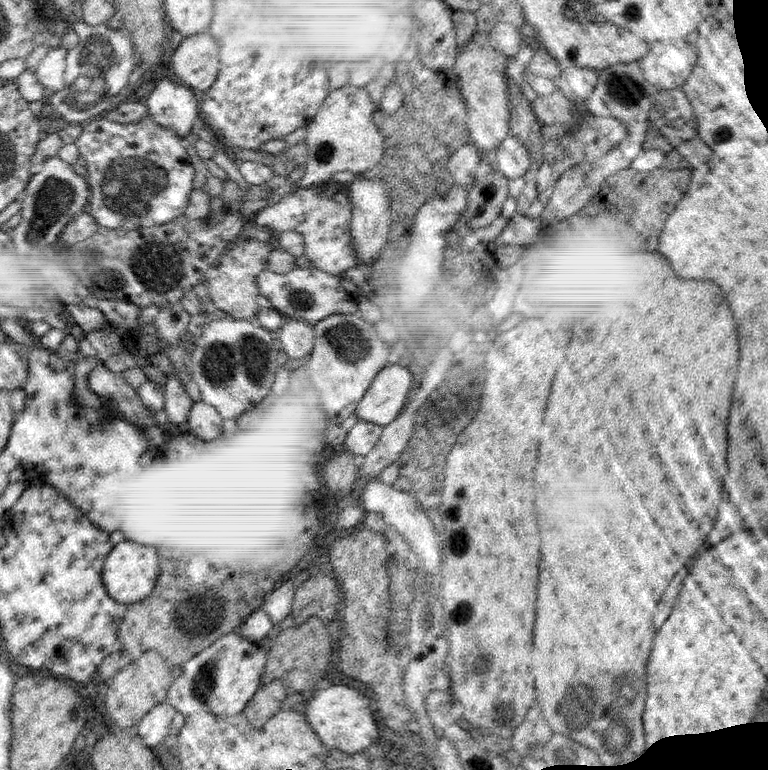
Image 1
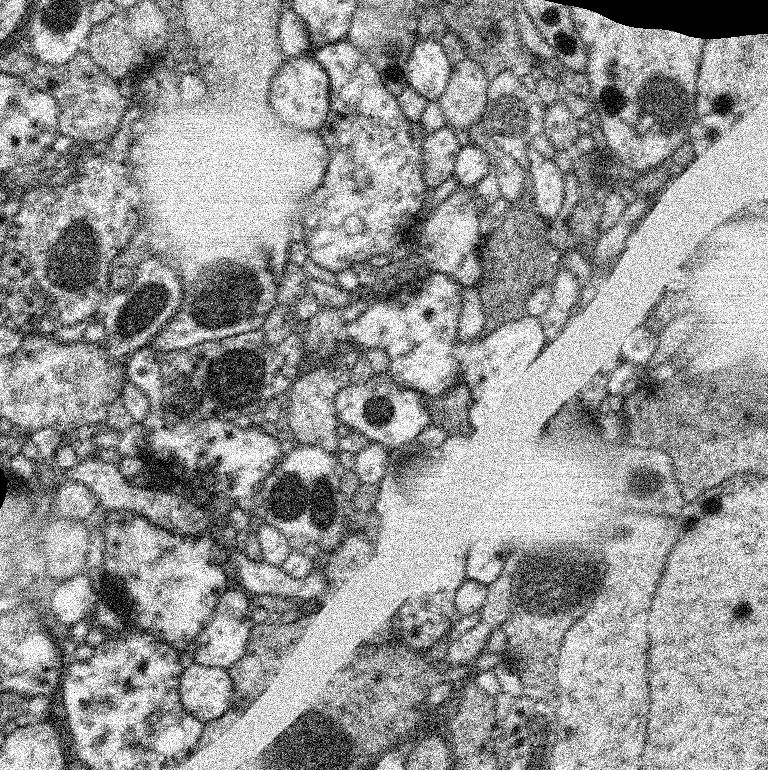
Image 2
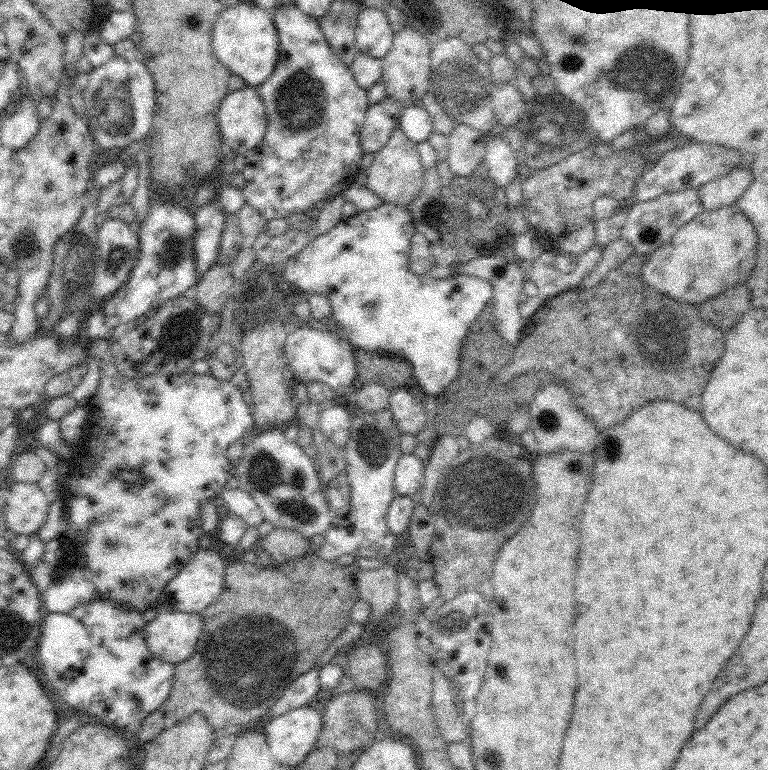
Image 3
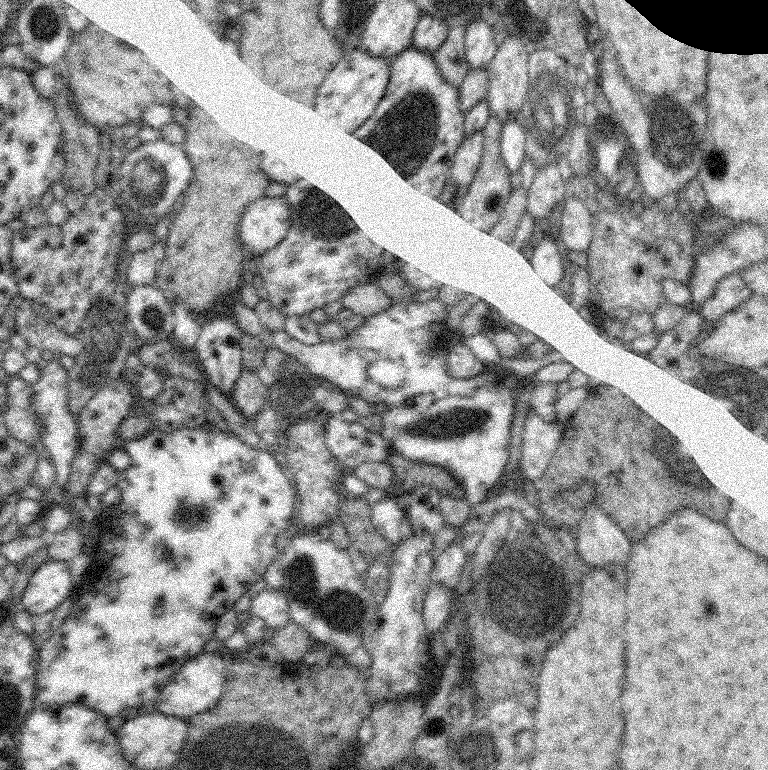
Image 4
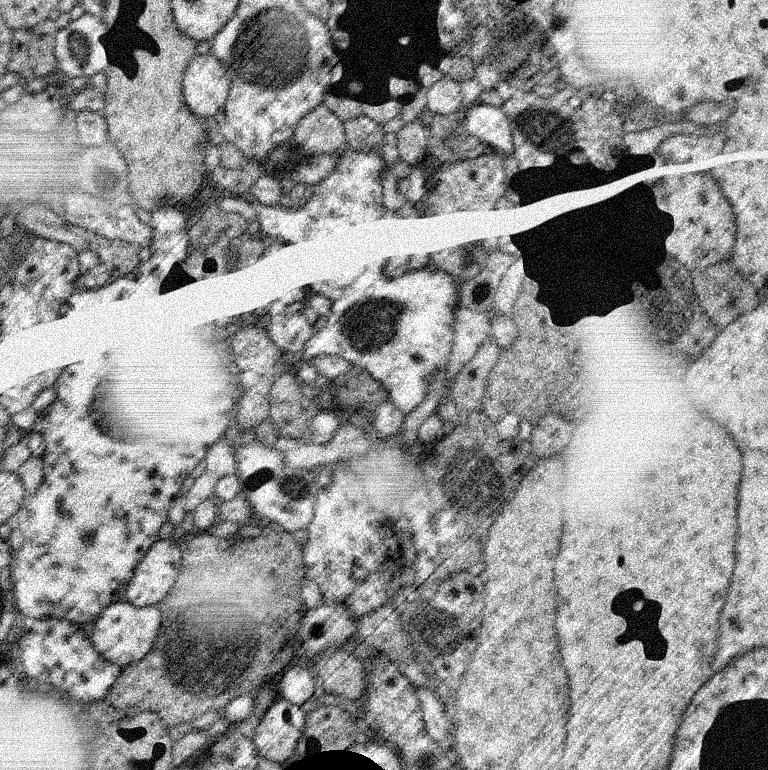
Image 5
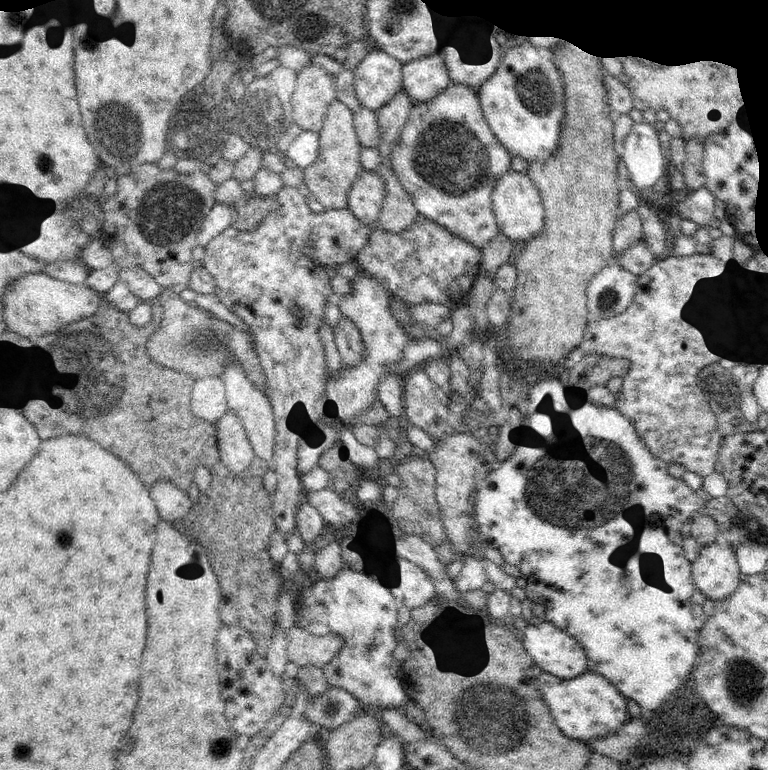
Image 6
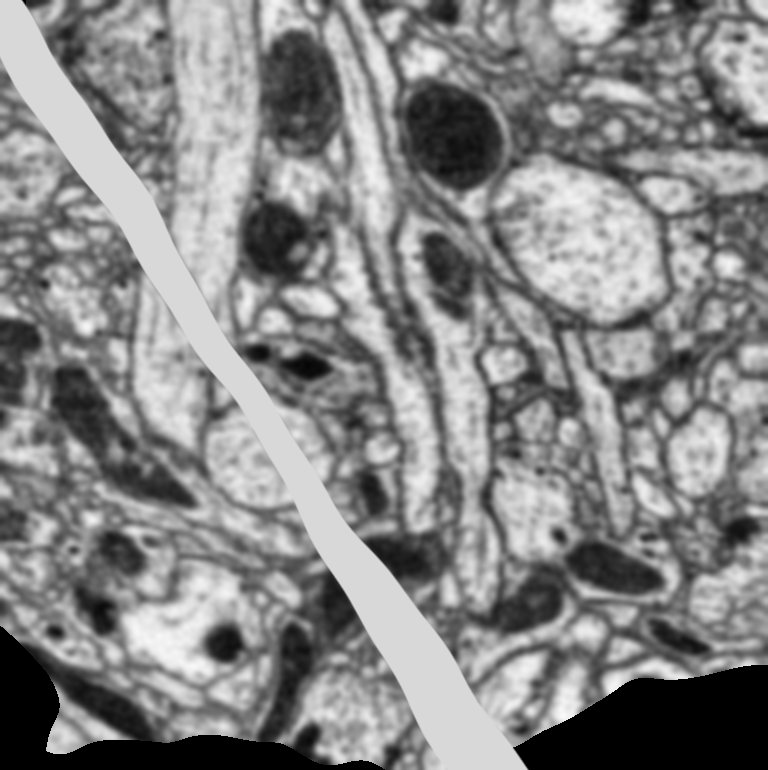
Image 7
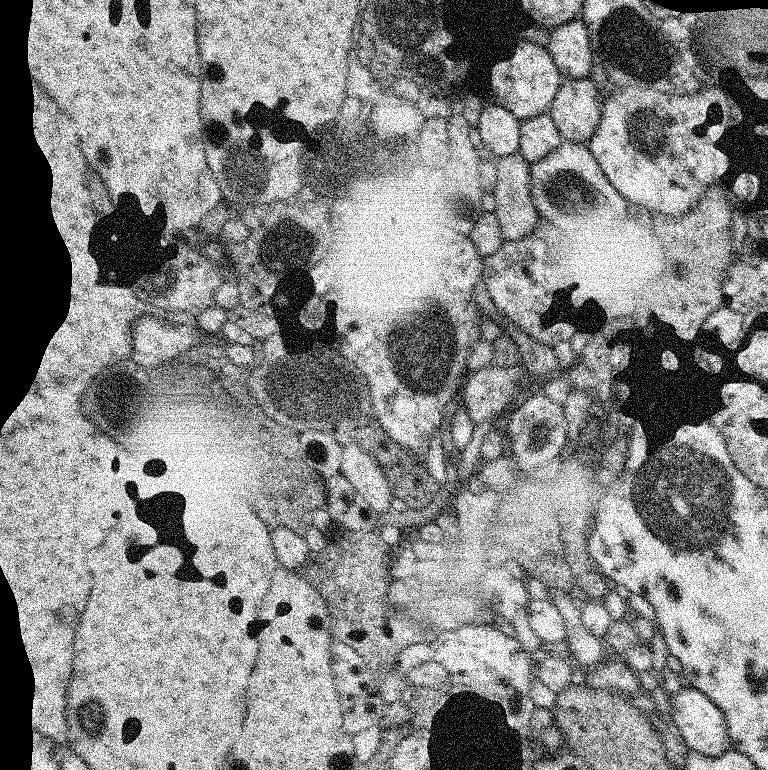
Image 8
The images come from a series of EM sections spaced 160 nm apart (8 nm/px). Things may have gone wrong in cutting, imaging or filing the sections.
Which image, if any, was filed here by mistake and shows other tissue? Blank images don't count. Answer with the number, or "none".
7

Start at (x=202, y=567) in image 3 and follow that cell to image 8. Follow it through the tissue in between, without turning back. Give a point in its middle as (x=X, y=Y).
(x=702, y=725)

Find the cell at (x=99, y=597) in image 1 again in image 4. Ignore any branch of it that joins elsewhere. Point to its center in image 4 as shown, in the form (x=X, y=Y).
(x=67, y=751)

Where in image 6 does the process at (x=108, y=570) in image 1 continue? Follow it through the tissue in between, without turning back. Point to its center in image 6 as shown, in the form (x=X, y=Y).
(x=586, y=708)

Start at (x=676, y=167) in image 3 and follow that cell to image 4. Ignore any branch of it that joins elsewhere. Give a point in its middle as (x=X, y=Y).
(x=752, y=243)

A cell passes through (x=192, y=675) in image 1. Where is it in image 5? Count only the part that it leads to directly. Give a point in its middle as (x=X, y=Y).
(x=276, y=737)

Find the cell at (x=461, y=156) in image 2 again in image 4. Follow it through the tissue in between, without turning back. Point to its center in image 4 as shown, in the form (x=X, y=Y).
(x=513, y=140)

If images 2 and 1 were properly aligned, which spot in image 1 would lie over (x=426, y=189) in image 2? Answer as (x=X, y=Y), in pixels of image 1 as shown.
(x=316, y=83)

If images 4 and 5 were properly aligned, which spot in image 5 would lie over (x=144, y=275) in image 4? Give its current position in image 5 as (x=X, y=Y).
(x=91, y=140)

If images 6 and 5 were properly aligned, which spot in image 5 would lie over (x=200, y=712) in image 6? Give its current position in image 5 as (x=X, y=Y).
(x=497, y=646)

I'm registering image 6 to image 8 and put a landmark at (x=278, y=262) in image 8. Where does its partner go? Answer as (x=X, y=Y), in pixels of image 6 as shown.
(x=161, y=225)

